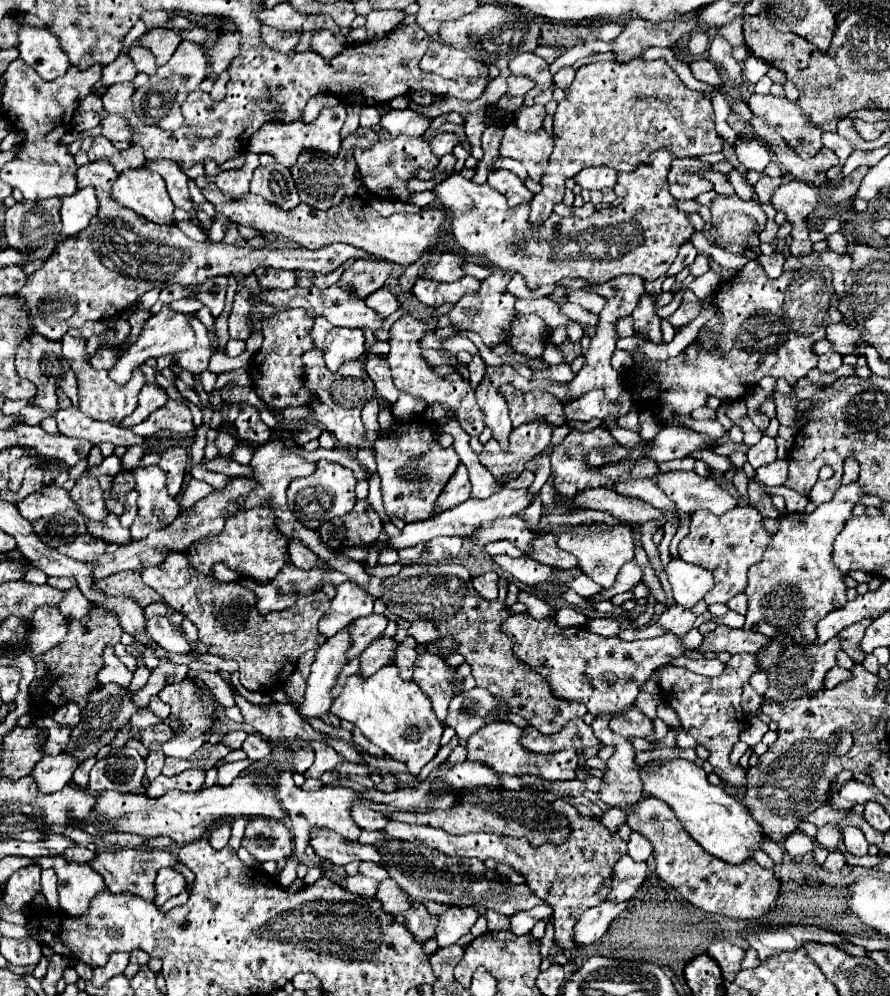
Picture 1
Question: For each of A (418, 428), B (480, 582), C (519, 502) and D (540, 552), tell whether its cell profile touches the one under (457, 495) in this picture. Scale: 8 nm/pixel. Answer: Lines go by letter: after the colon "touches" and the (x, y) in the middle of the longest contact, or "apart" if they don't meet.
A: touches (444, 487)
B: apart
C: touches (452, 507)
D: apart

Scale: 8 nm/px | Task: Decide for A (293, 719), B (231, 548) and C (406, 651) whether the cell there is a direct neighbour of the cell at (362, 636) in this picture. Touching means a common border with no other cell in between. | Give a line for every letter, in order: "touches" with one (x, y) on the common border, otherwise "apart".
A: apart
B: apart
C: apart

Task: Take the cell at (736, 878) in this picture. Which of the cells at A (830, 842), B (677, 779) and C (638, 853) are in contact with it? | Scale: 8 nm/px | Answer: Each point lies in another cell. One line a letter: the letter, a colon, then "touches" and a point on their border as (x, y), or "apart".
A: apart
B: touches (690, 836)
C: touches (646, 839)

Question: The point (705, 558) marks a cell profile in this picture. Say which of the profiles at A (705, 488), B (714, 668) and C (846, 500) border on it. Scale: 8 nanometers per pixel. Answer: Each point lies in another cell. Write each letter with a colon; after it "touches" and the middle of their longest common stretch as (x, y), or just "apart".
A: touches (712, 512)
B: apart
C: touches (755, 563)

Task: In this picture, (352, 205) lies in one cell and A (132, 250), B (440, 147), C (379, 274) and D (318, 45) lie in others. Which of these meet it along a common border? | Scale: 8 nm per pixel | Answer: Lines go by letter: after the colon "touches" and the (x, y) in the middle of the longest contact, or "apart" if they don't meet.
A: touches (344, 243)
B: apart
C: touches (386, 259)
D: apart

